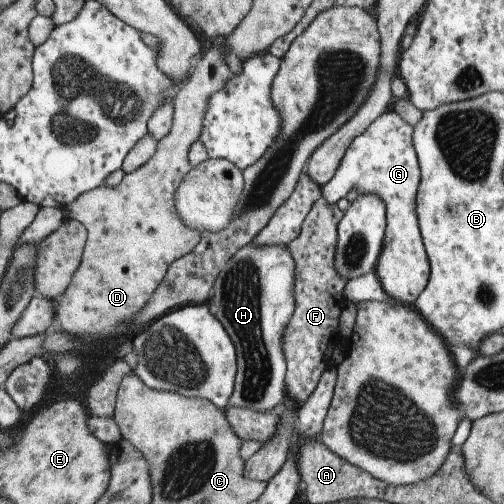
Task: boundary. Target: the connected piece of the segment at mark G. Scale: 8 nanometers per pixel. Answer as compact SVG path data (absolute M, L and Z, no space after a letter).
M389 110L378 116L360 136L352 140L334 177L321 188L321 196L330 204L346 197L352 189L359 194L374 194L382 198L386 206L386 231L375 274L388 297L412 306L426 288L431 270L416 211L420 180L420 164L414 150L412 124L402 120L395 111Z

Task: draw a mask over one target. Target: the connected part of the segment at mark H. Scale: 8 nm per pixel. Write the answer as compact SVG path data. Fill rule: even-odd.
M246 244L240 248L225 266L222 267L214 282L214 292L206 303L210 313L224 326L235 347L237 356L237 374L234 392L228 400L229 407L243 407L268 412L277 408L286 398L284 380L287 364L282 350L284 330L294 312L294 282L296 266L286 246L254 246Z

